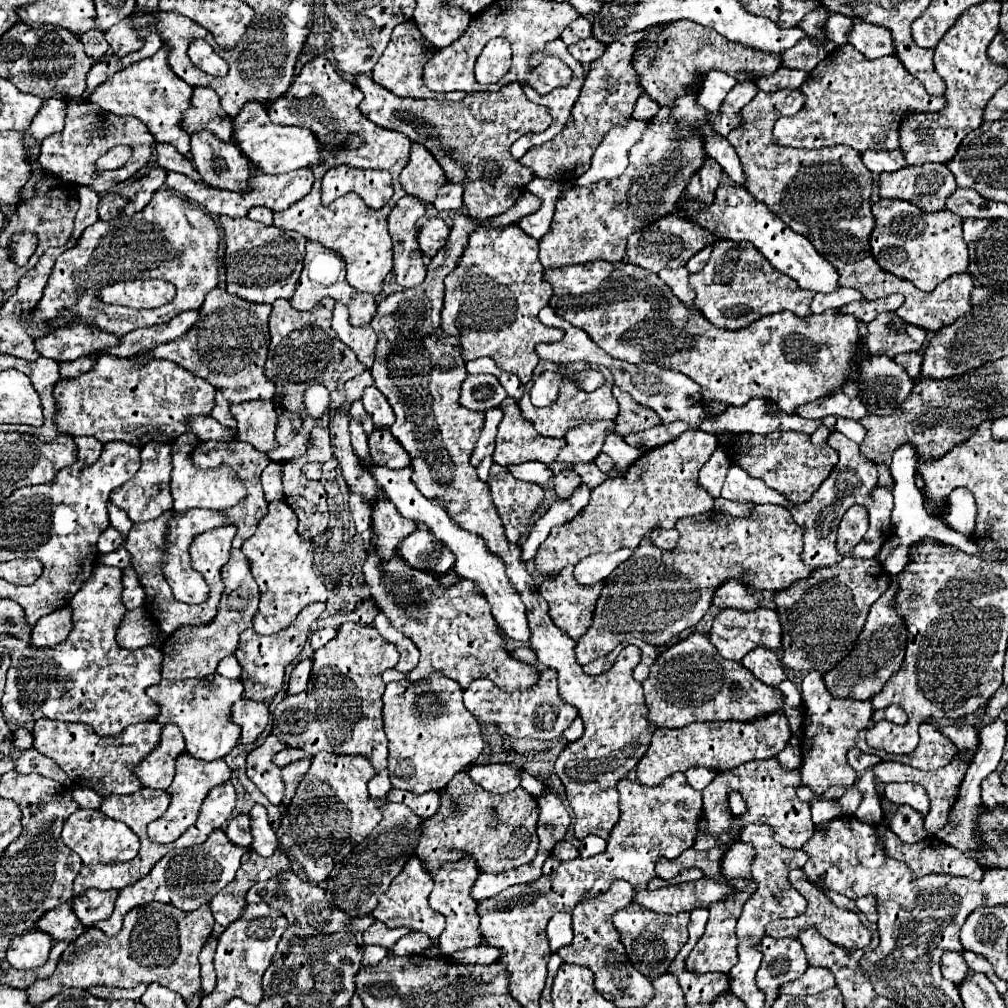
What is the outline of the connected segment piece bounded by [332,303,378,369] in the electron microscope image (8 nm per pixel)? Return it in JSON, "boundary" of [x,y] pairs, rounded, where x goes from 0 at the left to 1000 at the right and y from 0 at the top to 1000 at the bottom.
{"boundary":[[[333,301],[329,326],[341,338],[359,360],[367,366],[371,360],[371,346],[373,346],[373,332],[367,328],[367,324],[349,324],[345,318],[345,307],[339,301]]]}

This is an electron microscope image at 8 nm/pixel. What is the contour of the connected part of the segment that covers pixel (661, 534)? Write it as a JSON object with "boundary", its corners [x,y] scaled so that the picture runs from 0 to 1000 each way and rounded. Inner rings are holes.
{"boundary":[[[651,523],[645,531],[645,537],[655,545],[669,545],[673,539],[673,527],[671,525],[657,525]]]}

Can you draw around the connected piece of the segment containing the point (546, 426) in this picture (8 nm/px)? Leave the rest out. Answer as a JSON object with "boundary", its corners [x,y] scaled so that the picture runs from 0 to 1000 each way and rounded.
{"boundary":[[[538,358],[538,360],[532,362],[530,376],[532,376],[534,368],[542,368],[542,366],[544,366],[544,368],[552,368],[552,370],[558,372],[558,388],[556,388],[554,398],[552,398],[550,402],[546,402],[546,404],[538,404],[538,406],[534,404],[534,406],[532,406],[532,404],[526,400],[526,386],[528,386],[530,376],[522,382],[522,390],[520,390],[520,394],[514,398],[514,402],[516,402],[516,406],[518,406],[518,412],[530,420],[530,424],[532,424],[532,428],[534,428],[536,432],[544,432],[544,434],[560,434],[562,428],[563,428],[565,424],[571,424],[571,422],[577,420],[579,416],[587,416],[587,418],[589,418],[589,416],[611,416],[611,412],[613,412],[613,400],[611,400],[611,396],[607,394],[607,372],[605,372],[605,368],[596,362],[585,363],[585,366],[588,365],[591,366],[591,368],[595,368],[595,370],[599,372],[601,378],[599,378],[599,382],[597,382],[595,386],[591,386],[589,390],[581,390],[581,388],[575,386],[573,380],[571,380],[572,372],[580,367],[580,365],[584,365],[584,362],[578,358],[567,360],[565,362]]]}

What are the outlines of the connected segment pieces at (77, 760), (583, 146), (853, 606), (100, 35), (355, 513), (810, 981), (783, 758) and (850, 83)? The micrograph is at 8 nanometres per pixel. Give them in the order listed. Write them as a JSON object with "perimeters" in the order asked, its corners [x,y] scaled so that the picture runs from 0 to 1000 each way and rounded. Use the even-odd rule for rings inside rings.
{"perimeters":[[[[38,713],[34,717],[32,729],[34,729],[34,743],[54,753],[60,763],[79,781],[91,781],[99,789],[131,789],[141,783],[139,773],[133,769],[135,757],[139,757],[161,731],[161,717],[149,715],[149,717],[137,717],[125,721],[125,725],[117,731],[99,731],[93,727],[91,721],[85,721],[81,717],[62,717],[62,715],[50,715],[50,713]]],[[[639,31],[627,33],[601,47],[599,55],[585,64],[577,92],[567,108],[565,122],[562,122],[562,126],[550,138],[522,150],[522,154],[516,158],[518,164],[526,166],[532,176],[558,178],[558,182],[571,180],[585,168],[585,158],[597,136],[603,132],[607,122],[617,122],[619,118],[625,118],[629,102],[637,94],[633,74],[627,68],[627,55],[631,41],[637,41],[639,37]]],[[[853,501],[843,503],[831,521],[831,549],[835,557],[827,563],[812,563],[804,574],[786,578],[780,586],[770,586],[766,596],[770,600],[776,620],[776,646],[778,662],[786,666],[823,666],[847,642],[861,604],[879,586],[885,570],[869,555],[847,553],[847,543],[861,527],[861,507]]],[[[89,29],[85,33],[81,33],[79,41],[83,43],[83,49],[85,49],[85,55],[91,57],[93,61],[101,59],[107,51],[107,43],[103,39],[103,31],[101,29]]],[[[347,491],[347,507],[353,519],[353,527],[359,531],[363,527],[367,527],[367,507],[369,503],[359,499],[361,495],[357,491]]],[[[802,959],[798,967],[792,971],[778,975],[776,981],[772,981],[772,987],[804,987],[804,985],[813,985],[821,979],[827,979],[827,967],[819,963],[817,959]]],[[[780,741],[776,743],[770,753],[774,755],[774,759],[780,763],[780,765],[790,765],[796,761],[796,747],[794,747],[794,741]]],[[[843,43],[829,47],[817,61],[810,64],[808,70],[804,70],[802,78],[796,82],[794,90],[800,94],[800,106],[796,106],[794,112],[788,116],[776,116],[768,122],[766,138],[772,144],[778,146],[798,146],[798,148],[813,148],[813,146],[825,146],[825,144],[841,144],[849,150],[887,150],[891,148],[891,124],[897,118],[899,110],[933,110],[938,104],[937,96],[925,96],[919,92],[919,88],[907,78],[899,66],[891,61],[887,55],[879,55],[867,61],[861,61],[851,49],[847,49]]]]}

